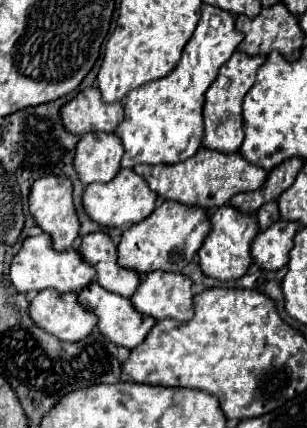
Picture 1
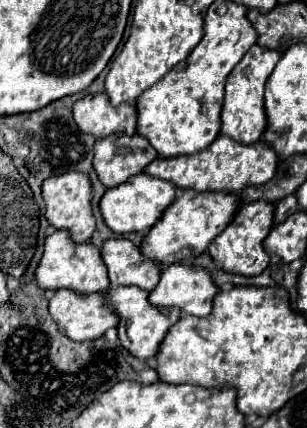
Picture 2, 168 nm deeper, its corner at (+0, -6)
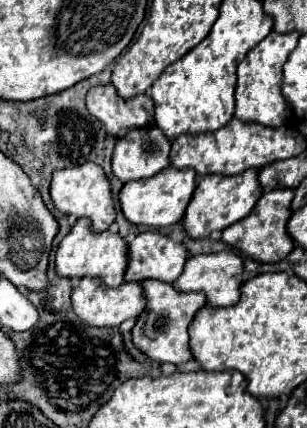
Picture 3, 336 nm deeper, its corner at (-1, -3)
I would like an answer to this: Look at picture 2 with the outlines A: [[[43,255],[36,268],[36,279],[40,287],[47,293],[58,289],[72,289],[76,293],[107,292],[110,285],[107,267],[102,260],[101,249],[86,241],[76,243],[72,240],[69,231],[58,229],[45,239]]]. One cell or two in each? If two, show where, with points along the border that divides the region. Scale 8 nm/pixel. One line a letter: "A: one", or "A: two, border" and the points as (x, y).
A: one

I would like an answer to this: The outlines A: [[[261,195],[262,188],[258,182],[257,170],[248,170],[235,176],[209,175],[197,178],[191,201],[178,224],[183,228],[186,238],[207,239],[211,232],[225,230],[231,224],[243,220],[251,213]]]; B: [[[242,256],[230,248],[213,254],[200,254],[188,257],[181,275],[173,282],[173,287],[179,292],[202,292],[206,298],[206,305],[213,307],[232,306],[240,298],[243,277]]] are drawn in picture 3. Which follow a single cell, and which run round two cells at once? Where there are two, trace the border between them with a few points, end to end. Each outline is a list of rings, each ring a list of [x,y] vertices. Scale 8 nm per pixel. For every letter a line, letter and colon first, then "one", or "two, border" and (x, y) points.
A: one
B: one

